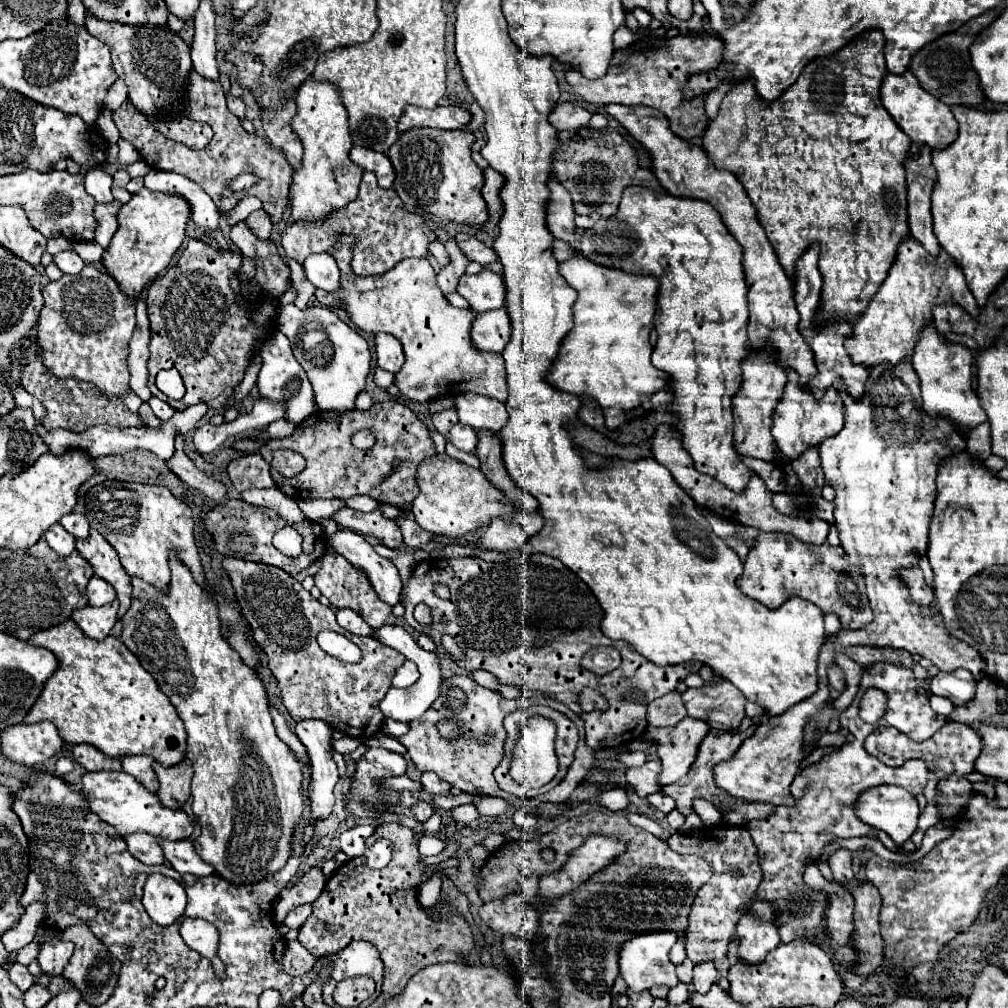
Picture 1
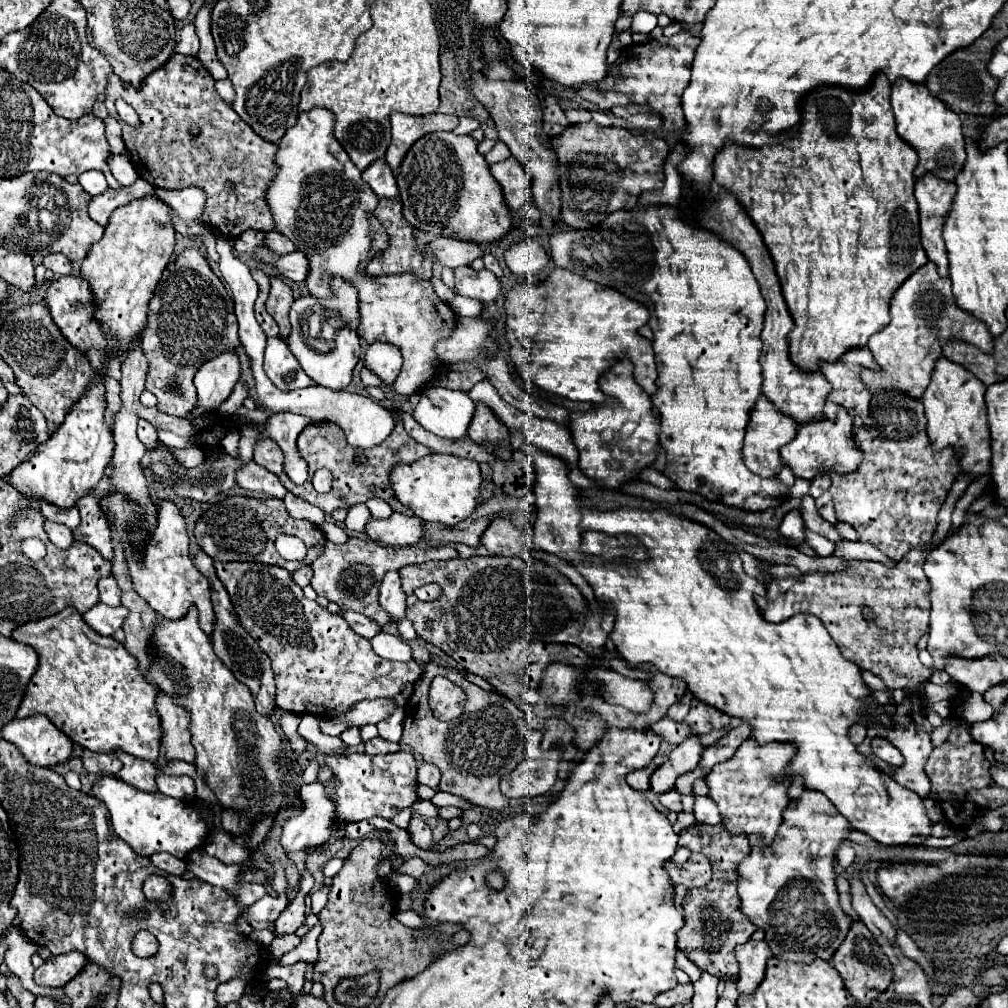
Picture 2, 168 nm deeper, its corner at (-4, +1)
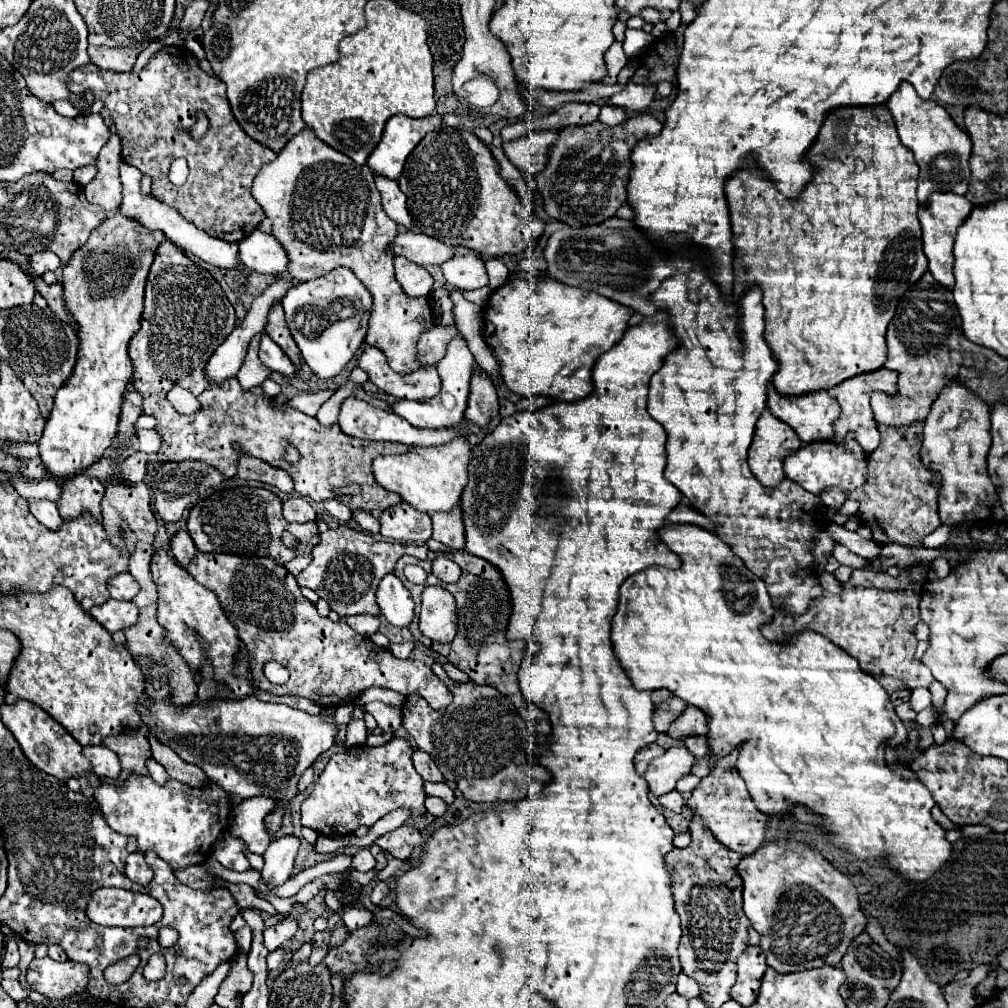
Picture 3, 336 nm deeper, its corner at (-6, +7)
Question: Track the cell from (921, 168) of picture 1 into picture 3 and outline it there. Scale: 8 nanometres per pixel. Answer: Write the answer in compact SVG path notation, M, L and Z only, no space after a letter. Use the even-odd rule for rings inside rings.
M933 192L929 196L927 204L921 204L919 208L919 222L923 228L923 252L929 260L929 272L933 278L953 288L953 242L955 242L955 230L963 224L963 218L971 212L971 202L965 196L953 194L953 192Z

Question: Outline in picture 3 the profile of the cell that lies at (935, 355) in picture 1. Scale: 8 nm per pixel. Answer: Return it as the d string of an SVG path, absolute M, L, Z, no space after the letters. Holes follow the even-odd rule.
M949 380L949 382L943 386L943 390L939 392L937 400L933 402L931 412L929 412L927 420L925 420L923 448L921 448L921 460L923 460L923 464L925 464L927 468L931 468L931 470L937 470L937 472L941 474L941 490L939 490L939 518L941 518L941 522L943 522L943 524L957 524L957 522L961 522L961 520L987 520L989 516L991 516L993 520L999 520L999 522L1003 520L1003 514L993 514L993 512L997 512L997 510L1001 508L1001 504L999 504L999 496L995 494L995 486L993 486L993 482L991 482L991 478L989 478L989 474L987 474L987 452L989 452L989 448L991 448L989 406L987 406L979 396L975 396L975 392L971 392L969 388L961 386L961 384L959 384L959 380Z

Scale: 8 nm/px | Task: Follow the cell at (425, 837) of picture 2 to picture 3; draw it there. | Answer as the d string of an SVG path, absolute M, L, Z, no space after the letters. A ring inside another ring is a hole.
M401 826L397 830L391 830L383 836L379 836L375 840L377 846L381 846L383 850L389 850L395 858L401 858L401 860L407 860L413 852L415 846L421 846L423 844L423 834L421 830L413 828L413 826Z

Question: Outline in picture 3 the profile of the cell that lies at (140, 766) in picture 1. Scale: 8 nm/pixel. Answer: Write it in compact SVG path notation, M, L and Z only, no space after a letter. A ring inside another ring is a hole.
M127 732L123 736L105 738L103 744L107 744L113 752L117 752L121 760L121 768L131 774L147 774L147 760L151 760L151 746L147 736L141 732Z

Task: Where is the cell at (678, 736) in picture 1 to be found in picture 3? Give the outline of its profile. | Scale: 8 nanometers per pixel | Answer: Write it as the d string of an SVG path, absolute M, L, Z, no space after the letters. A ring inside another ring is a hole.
M685 744L673 746L665 752L665 756L655 758L649 762L649 768L645 772L645 780L649 784L649 790L655 796L667 794L675 790L675 782L691 772L691 766L695 762L695 756L689 752Z

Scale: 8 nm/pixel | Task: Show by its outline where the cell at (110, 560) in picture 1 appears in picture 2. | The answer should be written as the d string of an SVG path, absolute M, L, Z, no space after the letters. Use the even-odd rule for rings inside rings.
M93 494L81 496L77 500L81 524L73 530L75 540L81 540L85 544L91 544L105 560L113 560L113 546L111 546L111 534L109 534L109 522L105 520L103 510L99 508L99 500Z

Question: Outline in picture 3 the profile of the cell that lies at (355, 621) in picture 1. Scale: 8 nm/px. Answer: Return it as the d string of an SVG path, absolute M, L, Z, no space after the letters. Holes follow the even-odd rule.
M357 614L357 616L347 616L347 624L357 630L363 636L371 636L379 630L379 618L377 616L367 616L367 614Z

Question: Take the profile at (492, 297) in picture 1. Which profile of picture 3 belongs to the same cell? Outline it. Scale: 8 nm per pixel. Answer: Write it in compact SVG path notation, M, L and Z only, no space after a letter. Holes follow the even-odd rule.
M455 256L441 264L447 282L459 290L477 290L489 284L485 262L479 256Z

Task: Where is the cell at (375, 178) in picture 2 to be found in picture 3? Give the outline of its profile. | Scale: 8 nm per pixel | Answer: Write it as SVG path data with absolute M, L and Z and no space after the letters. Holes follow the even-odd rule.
M375 176L377 182L377 190L381 192L381 202L383 202L383 210L391 216L391 220L395 220L401 226L411 228L411 216L407 212L407 204L405 204L405 194L399 190L399 184L395 180L389 180L385 176Z

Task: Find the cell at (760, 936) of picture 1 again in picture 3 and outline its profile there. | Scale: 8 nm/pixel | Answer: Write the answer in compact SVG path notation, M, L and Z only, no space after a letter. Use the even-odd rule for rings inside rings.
M747 946L747 950L737 960L737 982L731 988L731 998L735 998L741 1006L755 1002L765 968L765 952L759 946Z

